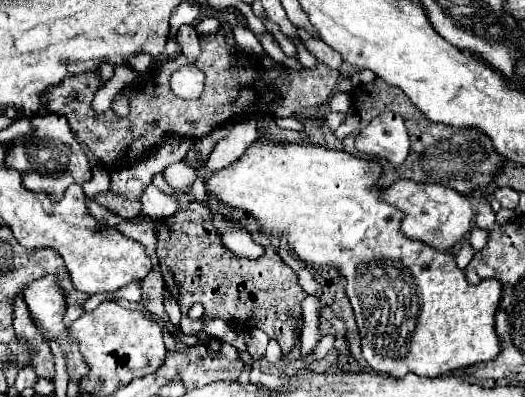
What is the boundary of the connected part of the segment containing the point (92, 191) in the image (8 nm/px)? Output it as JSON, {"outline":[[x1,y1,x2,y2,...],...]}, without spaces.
{"outline":[[91,161,91,179,87,183,83,183,83,191,87,197,95,197,97,193,103,193,109,189,109,173,103,171,101,167,97,167,95,161]]}

